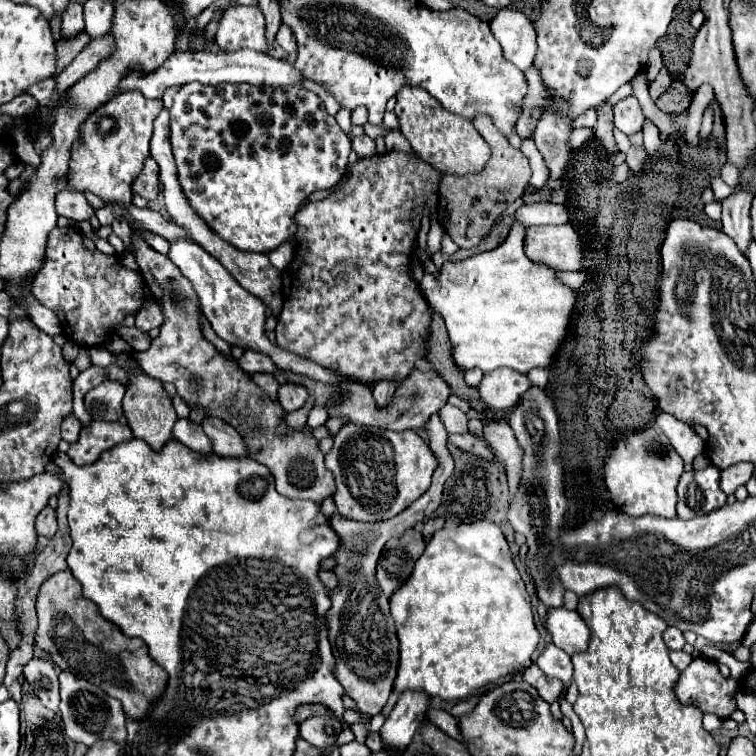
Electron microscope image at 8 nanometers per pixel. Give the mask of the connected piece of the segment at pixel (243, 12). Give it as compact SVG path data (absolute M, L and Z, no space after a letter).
M231 5L221 19L215 43L221 51L233 53L239 49L267 51L265 43L265 19L259 7Z

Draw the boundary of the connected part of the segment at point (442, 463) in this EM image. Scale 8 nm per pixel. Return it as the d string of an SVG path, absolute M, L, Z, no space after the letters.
M433 415L427 425L429 433L429 447L435 453L439 467L433 473L431 487L401 515L395 515L393 519L381 521L381 523L357 523L353 519L343 519L343 515L335 513L329 519L329 525L341 539L341 547L335 551L335 567L333 573L339 579L339 585L329 593L331 597L331 609L327 615L327 627L329 627L329 643L333 647L335 657L335 679L345 687L345 693L357 703L357 709L367 715L377 715L385 707L393 681L397 675L397 663L399 663L399 643L395 635L395 625L389 615L389 599L377 587L375 577L375 565L379 559L379 553L383 545L391 537L399 537L407 527L413 527L417 523L423 523L431 517L431 513L441 503L441 491L447 477L453 473L453 457L447 451L447 433L439 421L439 415Z

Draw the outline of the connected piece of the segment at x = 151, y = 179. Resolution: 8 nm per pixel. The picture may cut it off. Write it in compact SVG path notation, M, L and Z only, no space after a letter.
M153 157L145 159L143 171L135 177L133 193L141 195L141 197L145 197L149 201L159 195L159 171L157 171L157 163L155 163Z

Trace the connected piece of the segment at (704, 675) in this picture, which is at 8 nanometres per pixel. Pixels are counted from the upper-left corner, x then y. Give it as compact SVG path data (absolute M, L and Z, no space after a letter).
M695 657L681 673L675 693L681 703L699 703L703 713L715 713L721 719L727 719L737 709L731 705L731 695L737 691L737 685L737 679L721 677L717 663Z

